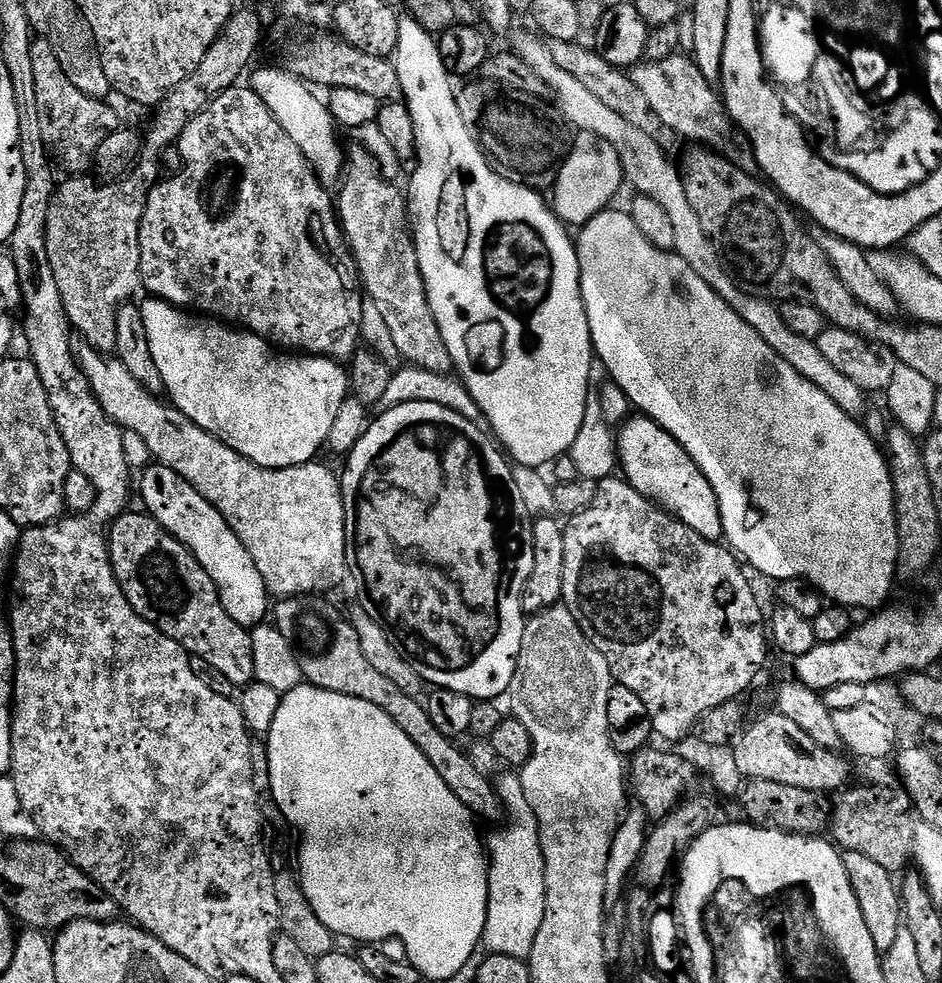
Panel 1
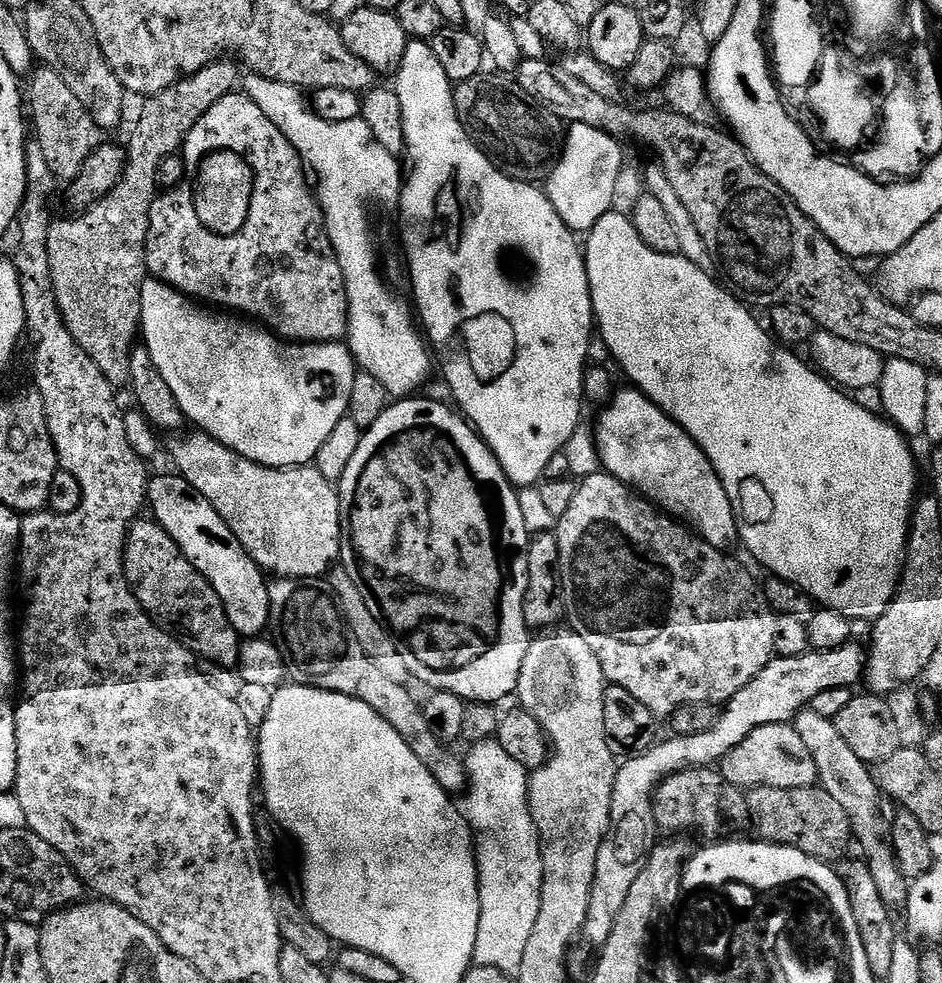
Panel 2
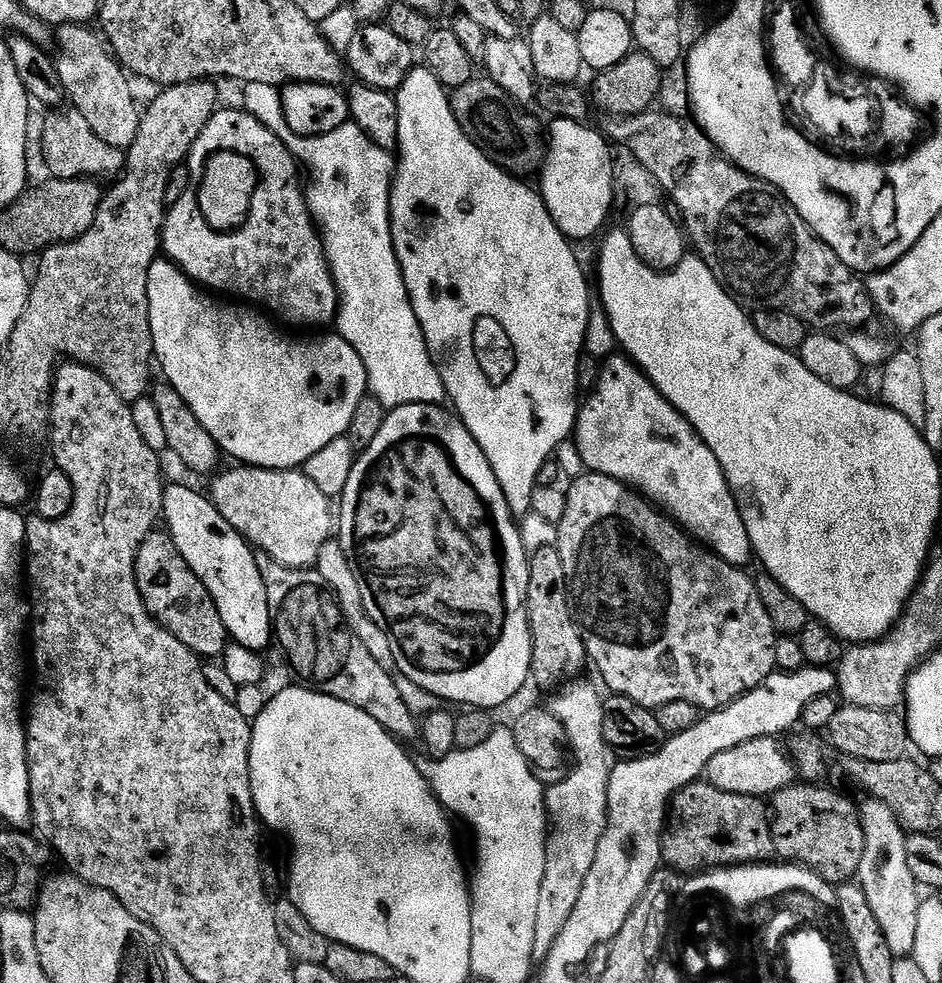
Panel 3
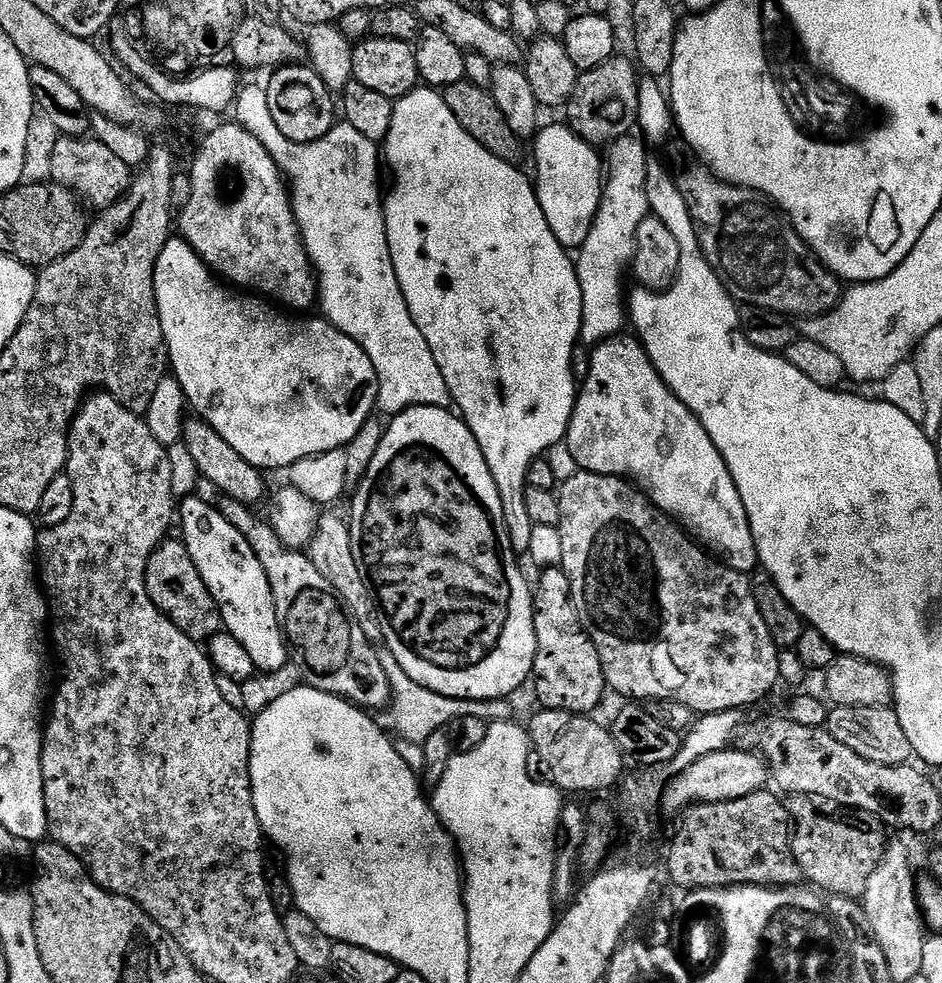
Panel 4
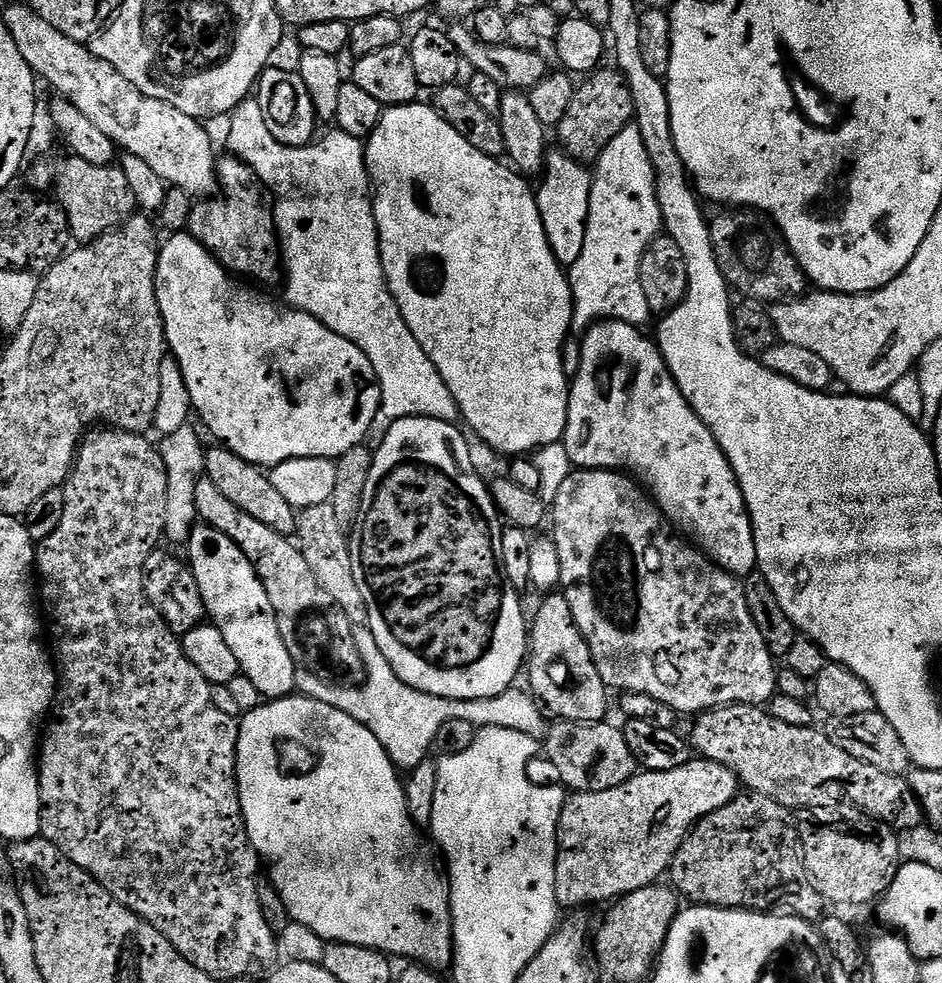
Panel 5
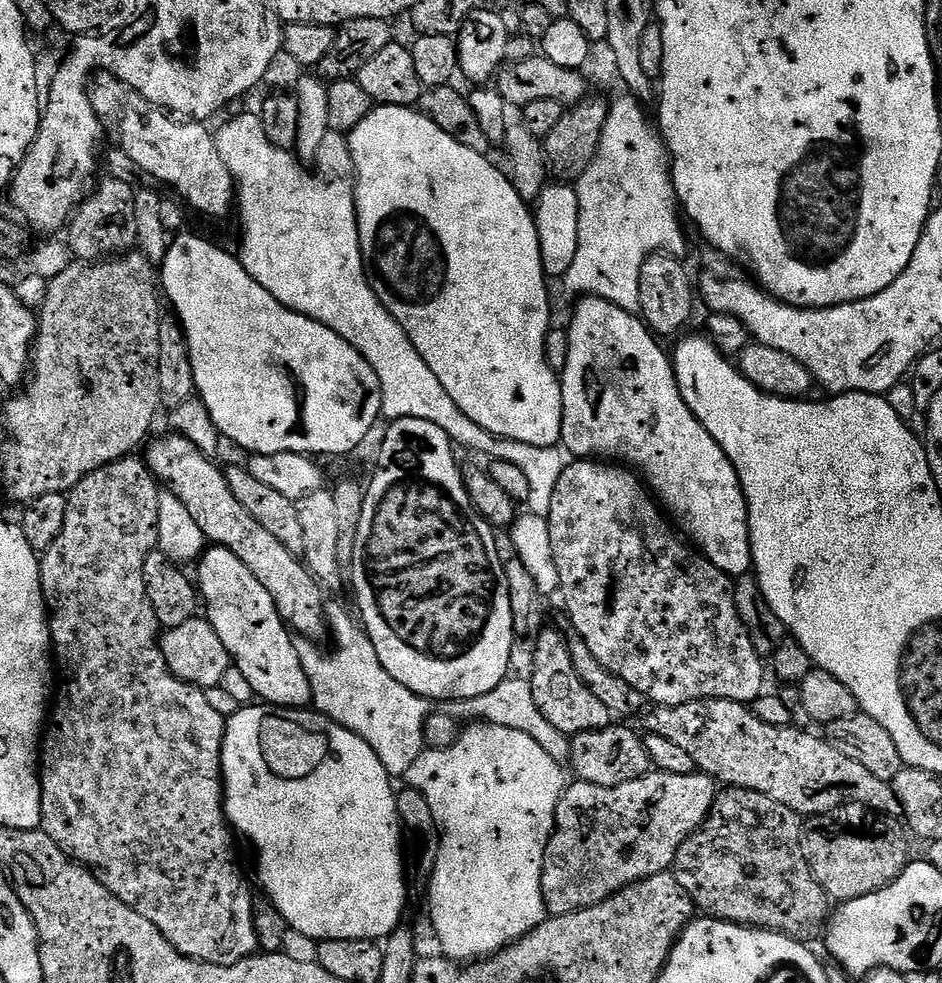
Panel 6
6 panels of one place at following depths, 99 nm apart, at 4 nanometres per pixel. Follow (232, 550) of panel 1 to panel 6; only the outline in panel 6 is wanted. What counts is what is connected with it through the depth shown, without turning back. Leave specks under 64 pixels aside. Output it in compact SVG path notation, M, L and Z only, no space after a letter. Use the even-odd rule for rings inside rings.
M209 547L200 557L198 567L198 592L203 607L204 604L208 607L206 619L214 626L218 638L222 638L234 666L246 674L253 693L272 706L307 709L314 699L300 661L302 652L296 649L293 633L278 614L274 598L266 594L266 586L262 586L250 566L228 548Z

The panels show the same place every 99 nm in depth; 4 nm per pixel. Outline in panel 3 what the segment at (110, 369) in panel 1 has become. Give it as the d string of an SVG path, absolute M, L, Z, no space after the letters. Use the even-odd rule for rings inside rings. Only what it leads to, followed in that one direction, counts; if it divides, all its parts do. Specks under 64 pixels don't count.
M232 466L221 476L213 475L212 504L242 534L244 539L263 555L277 560L287 568L311 569L319 558L319 550L327 545L332 536L332 504L333 501L303 472L303 470L285 470L283 468L254 468L251 466Z

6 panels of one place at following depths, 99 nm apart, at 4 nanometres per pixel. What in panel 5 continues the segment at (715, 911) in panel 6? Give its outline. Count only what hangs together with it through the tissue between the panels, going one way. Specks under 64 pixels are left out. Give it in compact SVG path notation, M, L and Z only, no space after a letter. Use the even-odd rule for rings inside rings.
M748 792L747 794L736 795L729 804L722 806L718 810L714 810L708 816L704 816L699 822L692 827L688 837L680 843L679 850L674 854L672 859L672 867L670 869L671 887L675 889L681 897L689 896L693 905L708 905L710 907L748 909L758 913L791 913L794 916L800 916L807 922L816 922L825 915L826 901L821 896L820 891L812 884L811 878L808 876L807 870L804 868L804 857L800 847L800 833L797 825L791 824L793 813L789 809L782 807L778 802L774 802L770 798L766 798L757 792Z

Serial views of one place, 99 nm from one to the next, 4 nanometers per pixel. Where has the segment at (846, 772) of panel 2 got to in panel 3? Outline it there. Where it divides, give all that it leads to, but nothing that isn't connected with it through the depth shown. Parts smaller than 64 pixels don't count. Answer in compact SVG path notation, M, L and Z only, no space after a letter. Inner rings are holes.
M868 798L865 801L858 811L861 830L864 831L864 853L860 858L858 882L866 894L866 902L870 902L870 910L874 910L874 918L878 918L878 926L882 926L882 934L886 934L893 956L908 958L914 946L914 922L921 897L916 896L918 885L914 874L910 874L910 866L906 866L906 833L881 800Z

